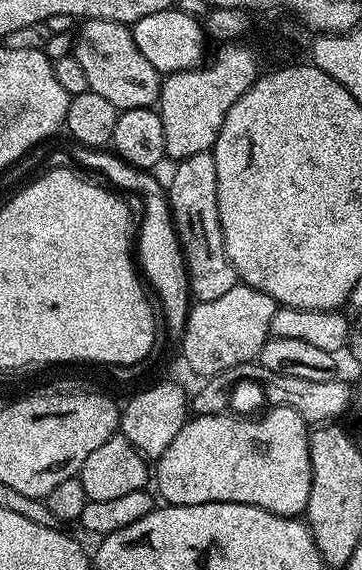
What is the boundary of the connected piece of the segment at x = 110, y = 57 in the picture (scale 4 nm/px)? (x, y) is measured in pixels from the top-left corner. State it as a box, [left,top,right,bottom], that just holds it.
[73,17,161,109]

